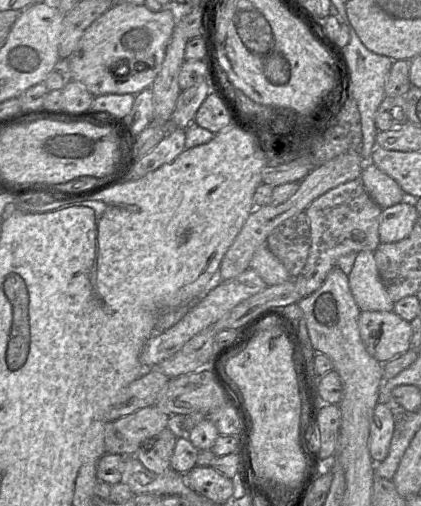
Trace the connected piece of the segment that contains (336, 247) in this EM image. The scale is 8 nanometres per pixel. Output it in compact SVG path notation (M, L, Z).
M360 177L329 190L307 207L305 213L311 238L309 254L300 274L292 278L301 298L311 295L322 286L340 257L349 253L376 250L381 243L379 224L382 210L367 194Z

